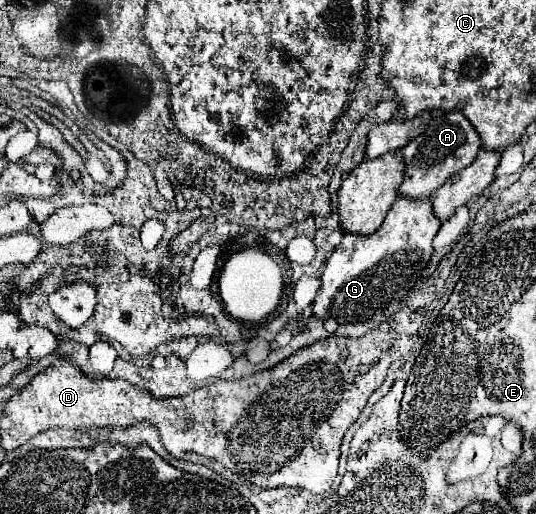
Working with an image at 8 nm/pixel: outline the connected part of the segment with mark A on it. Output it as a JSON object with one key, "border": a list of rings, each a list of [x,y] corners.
{"border":[[[461,112],[435,114],[433,122],[427,124],[425,132],[421,132],[413,142],[401,148],[401,158],[405,162],[403,182],[399,186],[399,194],[411,200],[429,198],[437,188],[441,188],[455,172],[463,170],[473,162],[481,148],[481,140],[471,126],[471,122]]]}

